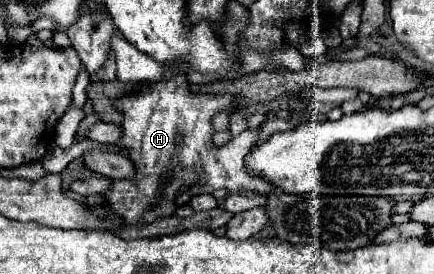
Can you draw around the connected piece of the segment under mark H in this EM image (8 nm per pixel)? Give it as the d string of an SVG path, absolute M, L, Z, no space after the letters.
M174 65L174 71L176 75L172 79L158 81L152 89L144 89L140 95L116 101L116 107L124 113L124 131L118 145L132 151L130 159L136 167L136 179L114 179L106 197L114 207L114 213L126 223L150 223L158 217L168 217L194 195L212 193L222 187L228 191L274 193L274 187L268 181L256 179L244 171L248 147L254 145L263 124L253 130L244 130L216 149L212 145L210 119L218 111L234 111L234 99L230 95L194 95L184 79L184 67Z

